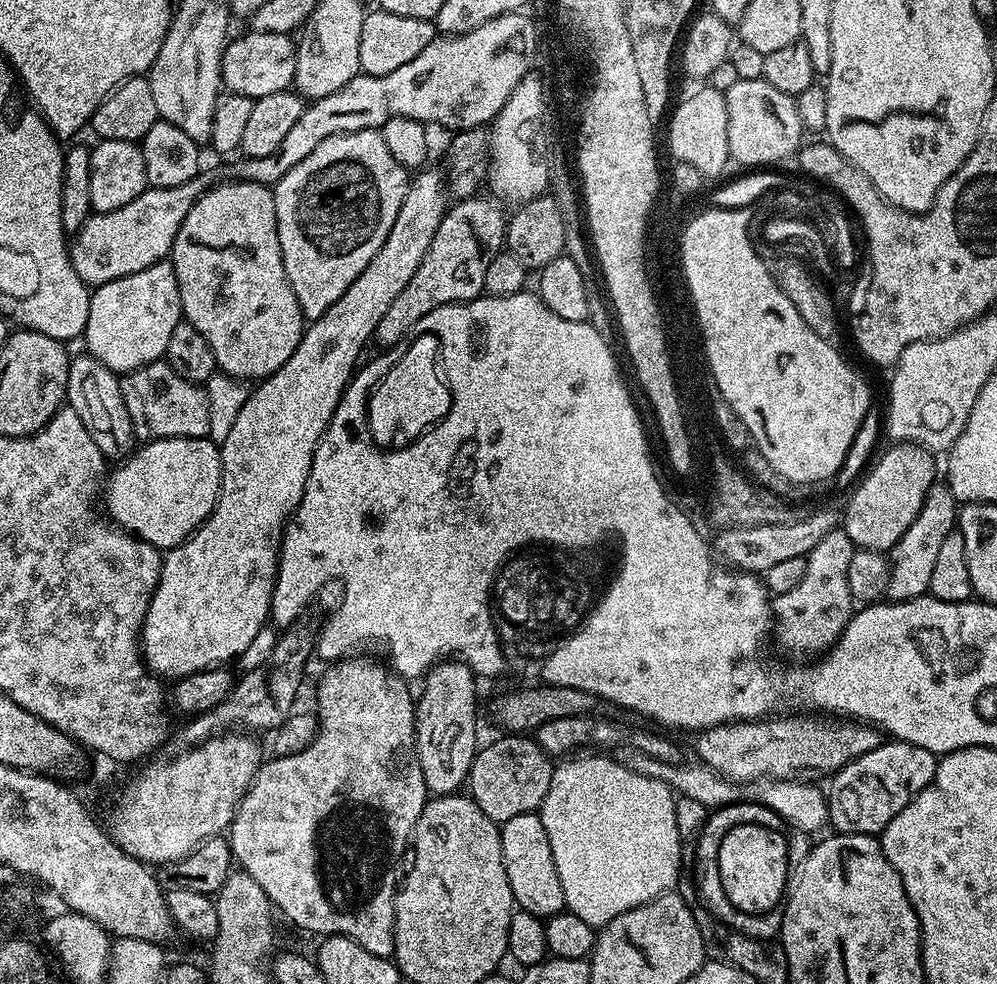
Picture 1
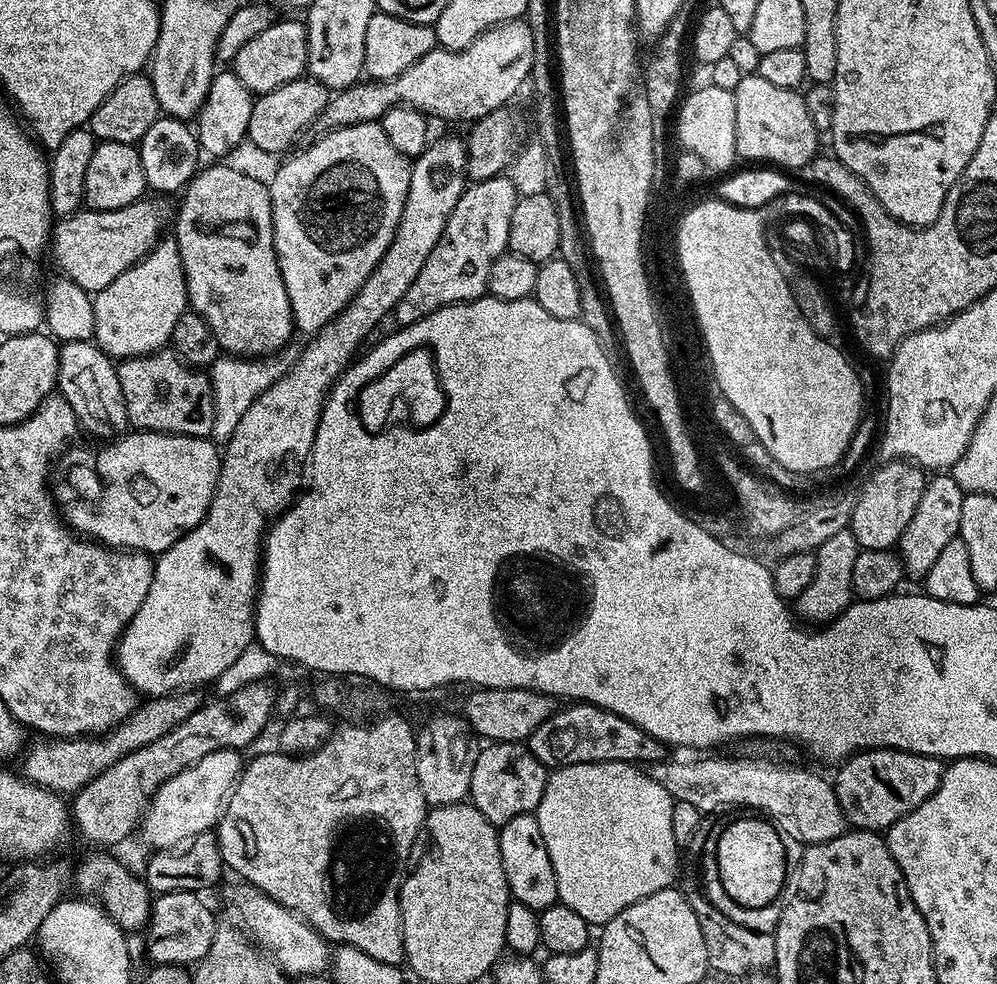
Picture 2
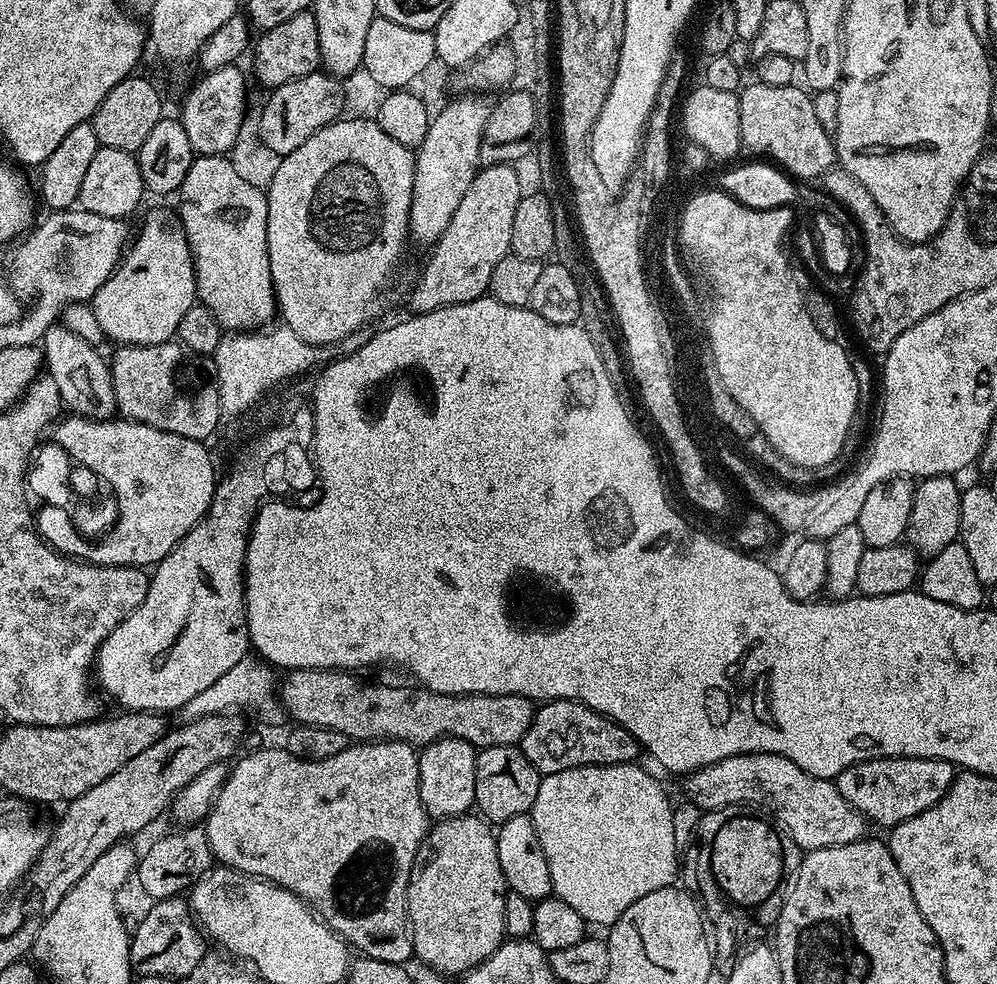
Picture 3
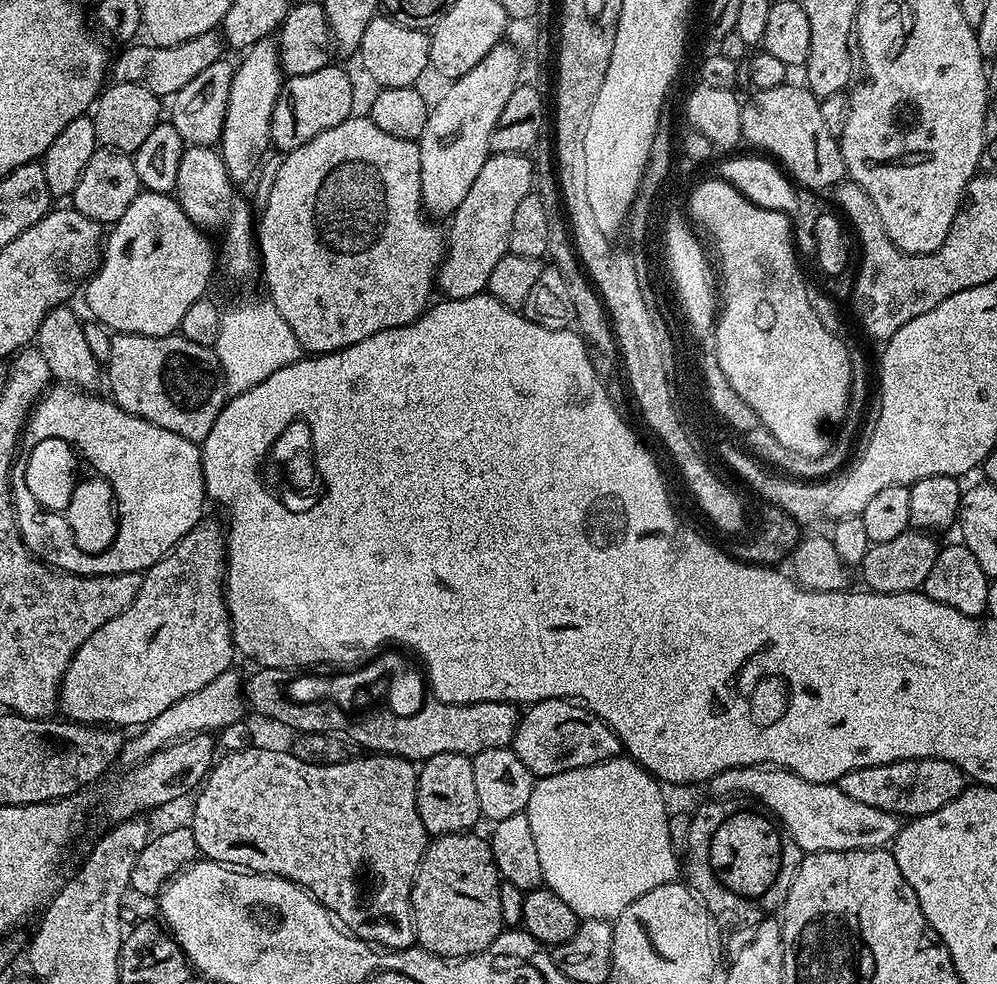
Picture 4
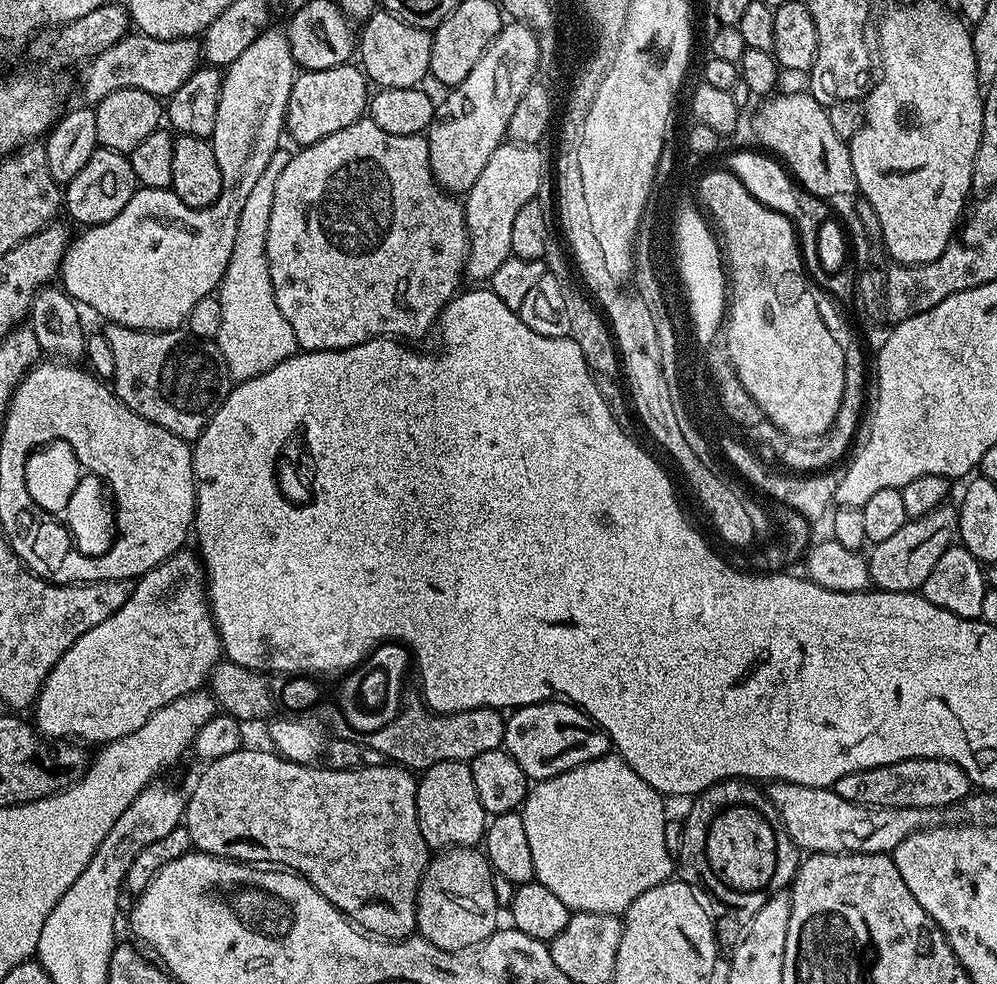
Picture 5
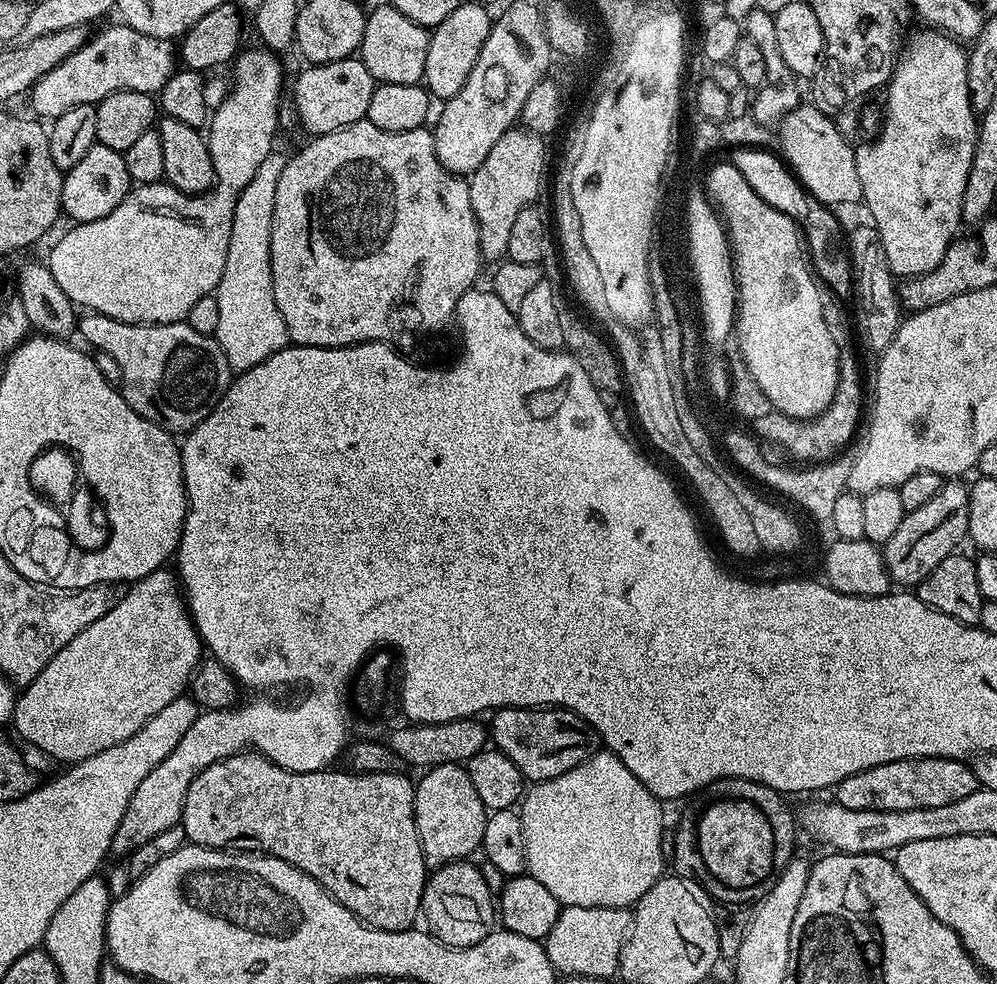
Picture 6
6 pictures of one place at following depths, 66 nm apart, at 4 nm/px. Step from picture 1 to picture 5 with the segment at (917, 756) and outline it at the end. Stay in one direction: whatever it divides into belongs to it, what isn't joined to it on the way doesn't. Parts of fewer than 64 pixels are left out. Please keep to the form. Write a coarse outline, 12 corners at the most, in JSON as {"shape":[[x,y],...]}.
{"shape":[[903,760],[838,778],[846,802],[947,808],[973,791],[952,760]]}

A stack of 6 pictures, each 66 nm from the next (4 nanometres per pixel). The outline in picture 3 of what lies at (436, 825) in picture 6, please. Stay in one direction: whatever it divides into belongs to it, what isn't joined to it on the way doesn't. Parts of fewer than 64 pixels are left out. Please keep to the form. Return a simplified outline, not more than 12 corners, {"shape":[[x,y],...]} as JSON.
{"shape":[[446,736],[419,749],[433,821],[473,811],[477,749]]}

